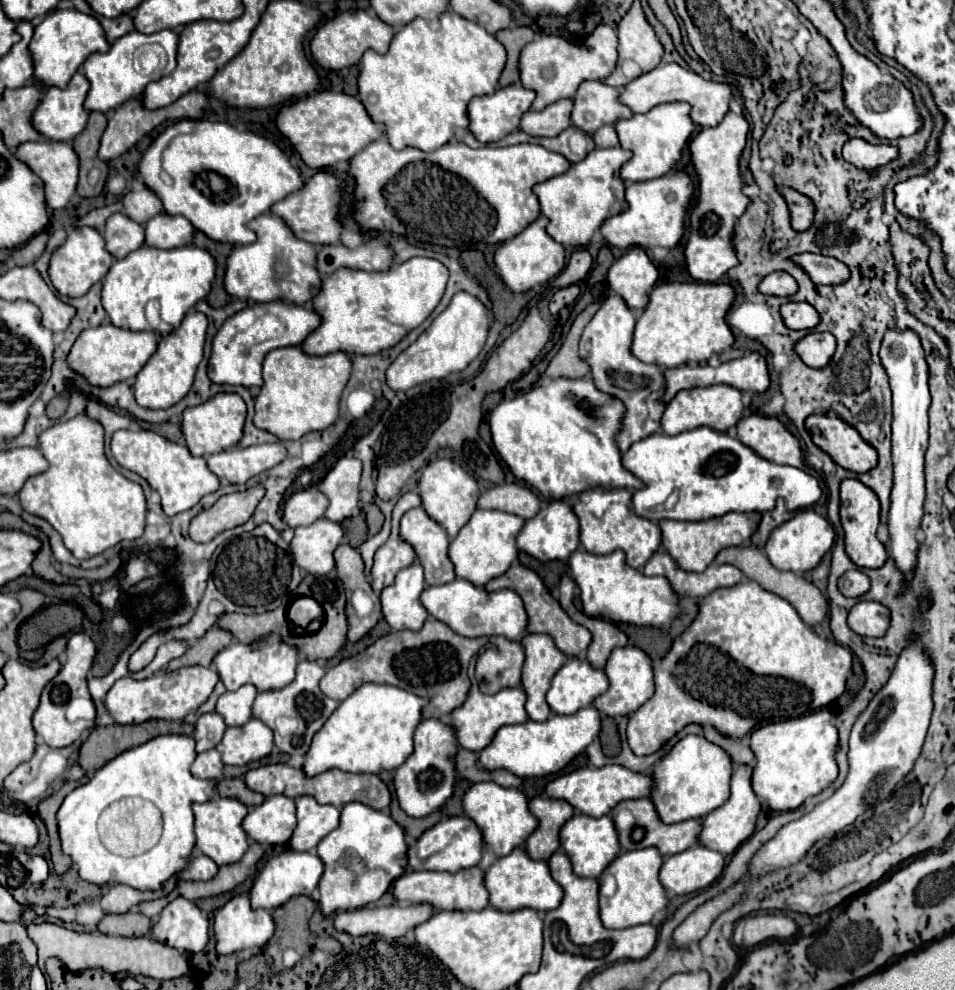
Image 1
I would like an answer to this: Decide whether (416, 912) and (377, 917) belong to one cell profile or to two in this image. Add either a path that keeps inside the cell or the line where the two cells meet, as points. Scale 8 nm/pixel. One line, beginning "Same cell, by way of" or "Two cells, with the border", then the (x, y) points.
Same cell, by way of (397, 922)

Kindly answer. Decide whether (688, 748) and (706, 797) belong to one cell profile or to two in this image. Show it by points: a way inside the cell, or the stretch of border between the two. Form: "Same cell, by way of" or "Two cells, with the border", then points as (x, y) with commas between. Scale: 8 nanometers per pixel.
Same cell, by way of (692, 774)

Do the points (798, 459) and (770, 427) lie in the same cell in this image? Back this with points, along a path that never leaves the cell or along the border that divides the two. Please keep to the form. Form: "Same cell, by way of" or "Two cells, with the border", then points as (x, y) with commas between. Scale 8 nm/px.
Same cell, by way of (795, 451), (780, 448)

